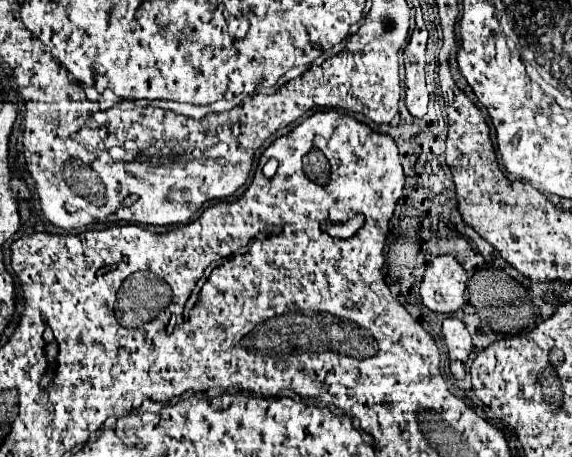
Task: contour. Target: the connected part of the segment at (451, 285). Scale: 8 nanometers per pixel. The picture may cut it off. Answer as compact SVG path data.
M438 256L424 272L420 286L422 302L432 312L452 314L464 304L466 270L456 262L454 256Z

